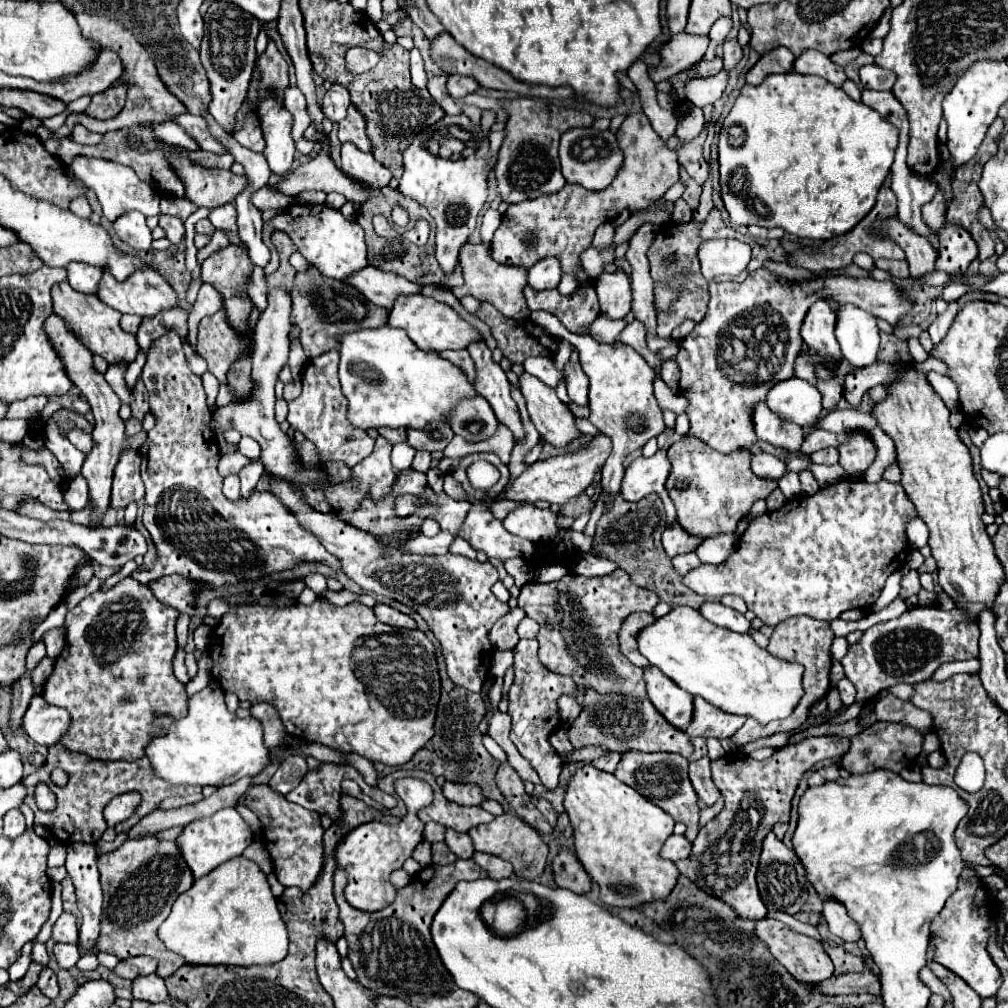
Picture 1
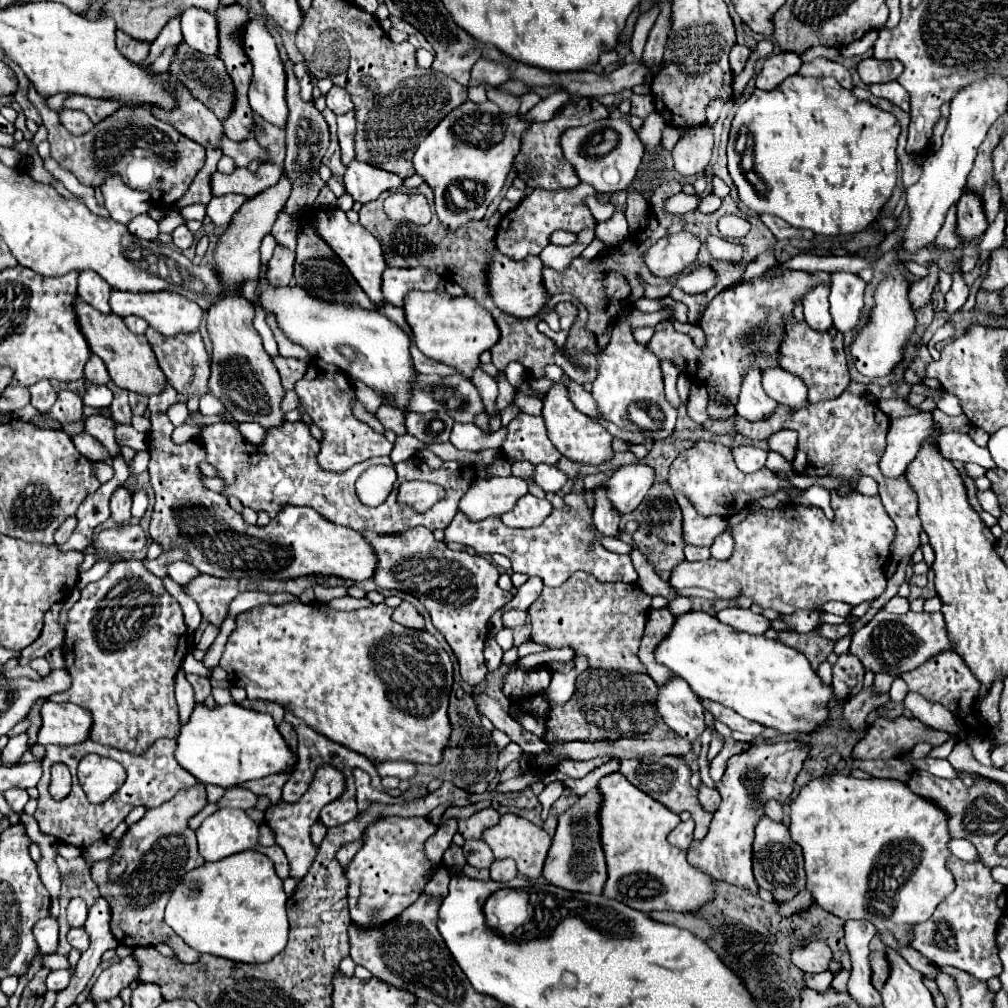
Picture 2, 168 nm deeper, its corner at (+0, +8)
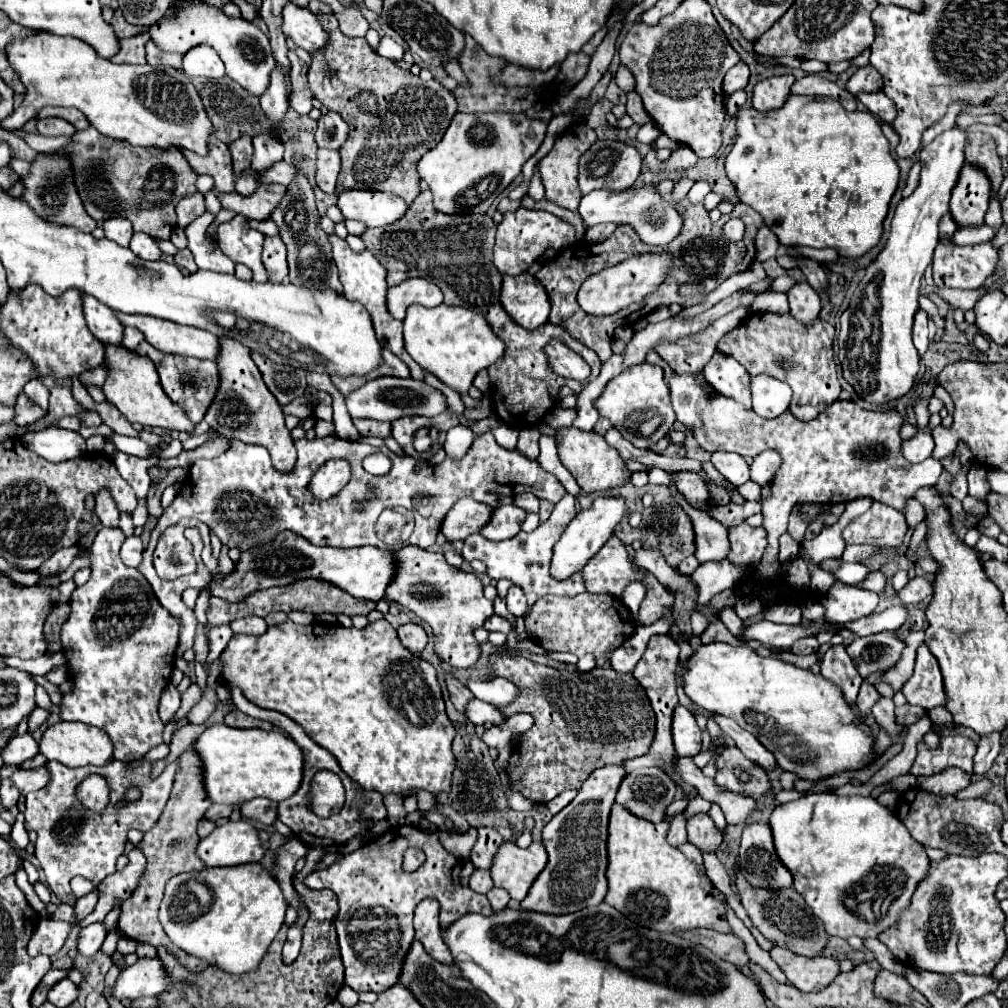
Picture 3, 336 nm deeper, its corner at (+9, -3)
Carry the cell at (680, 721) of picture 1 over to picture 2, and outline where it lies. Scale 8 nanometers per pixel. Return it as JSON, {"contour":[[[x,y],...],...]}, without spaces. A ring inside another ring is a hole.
{"contour":[[[680,676],[658,686],[658,712],[664,722],[682,738],[694,742],[704,732],[704,708],[700,698]]]}

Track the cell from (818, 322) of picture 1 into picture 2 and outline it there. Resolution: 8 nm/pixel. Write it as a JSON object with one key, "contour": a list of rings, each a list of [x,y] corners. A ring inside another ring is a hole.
{"contour":[[[822,284],[822,286],[816,286],[814,290],[810,290],[802,300],[804,320],[806,320],[806,324],[810,324],[810,328],[814,328],[818,332],[824,332],[832,326],[832,318],[828,312],[828,292],[830,292],[830,288]]]}

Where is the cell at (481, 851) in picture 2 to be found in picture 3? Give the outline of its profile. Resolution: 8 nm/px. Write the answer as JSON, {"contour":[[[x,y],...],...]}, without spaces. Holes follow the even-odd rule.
{"contour":[[[475,869],[471,879],[469,879],[469,887],[475,891],[475,893],[481,893],[485,895],[487,891],[491,891],[493,887],[493,879],[489,875],[489,871],[483,871],[483,869]]]}

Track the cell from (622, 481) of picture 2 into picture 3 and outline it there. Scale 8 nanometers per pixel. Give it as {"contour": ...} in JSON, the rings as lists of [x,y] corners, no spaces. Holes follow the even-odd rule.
{"contour":[[[599,497],[593,501],[591,509],[579,511],[575,519],[567,525],[561,539],[553,547],[553,559],[551,559],[551,577],[553,579],[569,579],[577,571],[581,571],[591,557],[599,553],[603,543],[613,535],[615,525],[627,515],[625,501],[621,497]]]}

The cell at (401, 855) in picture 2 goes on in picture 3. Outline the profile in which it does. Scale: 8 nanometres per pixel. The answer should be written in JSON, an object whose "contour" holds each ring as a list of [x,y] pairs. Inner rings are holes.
{"contour":[[[403,825],[401,829],[389,829],[379,839],[349,855],[341,855],[339,861],[329,869],[313,871],[305,877],[305,885],[309,889],[331,889],[339,899],[337,933],[345,965],[345,985],[357,993],[381,993],[399,981],[405,955],[415,939],[413,911],[415,905],[425,897],[439,899],[443,927],[455,923],[455,919],[467,915],[469,911],[493,915],[485,895],[479,895],[469,887],[461,887],[461,867],[463,865],[459,859],[441,845],[437,833],[425,833],[421,829]],[[409,847],[419,847],[427,855],[427,861],[415,873],[405,873],[401,867],[403,853]]]}

